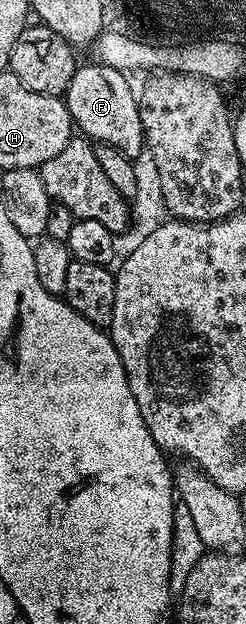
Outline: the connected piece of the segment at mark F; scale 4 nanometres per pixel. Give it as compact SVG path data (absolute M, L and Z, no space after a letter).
M103 64L96 66L79 65L75 69L72 80L68 84L64 101L70 121L78 126L87 139L95 143L103 142L128 156L138 160L144 154L144 139L142 125L140 124L140 108L138 107L139 95L136 93L132 82L125 78L115 68Z

